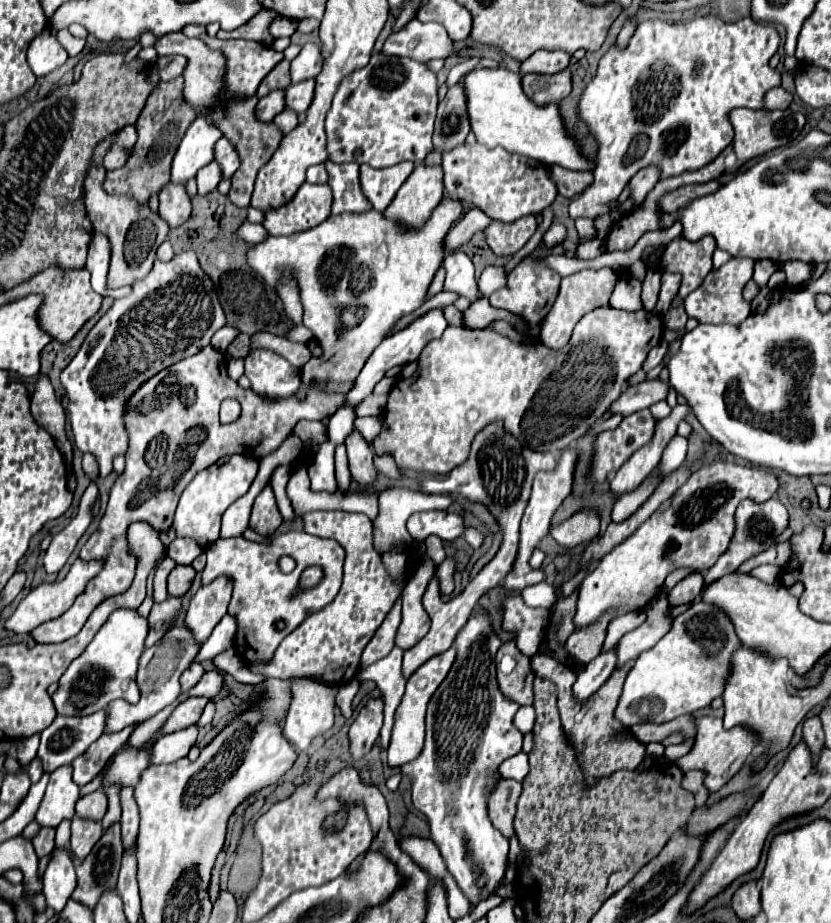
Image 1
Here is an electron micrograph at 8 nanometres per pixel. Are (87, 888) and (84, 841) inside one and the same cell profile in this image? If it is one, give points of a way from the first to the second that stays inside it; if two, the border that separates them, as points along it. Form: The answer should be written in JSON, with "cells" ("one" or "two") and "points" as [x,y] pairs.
{"cells":"two","points":[[76,862],[82,862],[90,854],[90,851],[94,848],[94,845],[100,840],[103,830]]}

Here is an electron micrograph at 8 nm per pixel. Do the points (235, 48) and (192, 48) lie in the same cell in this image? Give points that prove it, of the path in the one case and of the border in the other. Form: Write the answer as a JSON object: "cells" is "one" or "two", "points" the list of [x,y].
{"cells":"two","points":[[182,32],[186,37],[201,39],[212,51],[219,51],[225,57],[223,87],[219,96],[217,96],[217,101],[213,103]]}

